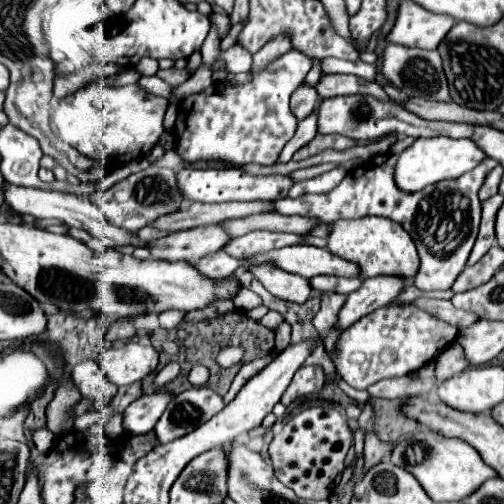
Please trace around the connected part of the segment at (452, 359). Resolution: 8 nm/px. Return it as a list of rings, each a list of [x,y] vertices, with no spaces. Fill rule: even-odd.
[[[452,343],[436,361],[436,379],[438,383],[442,379],[448,379],[456,373],[462,373],[464,369],[468,369],[468,361],[464,357],[464,349],[458,343]]]

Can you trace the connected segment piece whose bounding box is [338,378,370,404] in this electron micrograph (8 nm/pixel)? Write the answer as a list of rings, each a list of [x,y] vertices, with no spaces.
[[[341,378],[338,379],[338,386],[357,403],[366,404],[370,399],[370,395],[367,390],[354,389]]]

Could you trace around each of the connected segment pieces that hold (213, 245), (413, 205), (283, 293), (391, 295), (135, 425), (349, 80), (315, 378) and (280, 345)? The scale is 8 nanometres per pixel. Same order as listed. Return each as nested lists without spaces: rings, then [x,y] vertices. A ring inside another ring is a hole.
[[[206,225],[188,231],[178,231],[168,237],[150,243],[150,253],[154,259],[166,261],[198,261],[200,257],[220,251],[230,241],[230,235],[220,225]]]
[[[394,153],[376,155],[362,165],[348,171],[338,187],[322,195],[308,195],[298,199],[280,199],[276,201],[276,211],[282,215],[304,215],[316,217],[324,223],[338,219],[360,219],[366,215],[388,217],[400,223],[408,235],[414,239],[420,255],[420,273],[414,277],[414,285],[422,291],[442,291],[450,289],[456,277],[462,273],[466,259],[472,251],[472,245],[478,235],[482,205],[478,191],[486,175],[498,165],[494,159],[482,159],[472,171],[464,173],[458,179],[440,181],[428,185],[418,193],[400,193],[392,181],[392,165],[396,165]]]
[[[258,265],[250,269],[260,283],[276,297],[284,299],[284,301],[292,301],[292,303],[304,303],[312,297],[312,287],[306,279],[296,277],[296,275],[288,275],[282,269],[272,269],[272,265]]]
[[[374,277],[374,279],[368,279],[364,281],[364,285],[356,291],[356,293],[350,293],[344,307],[340,309],[340,315],[338,315],[338,321],[336,321],[336,327],[338,329],[348,329],[348,325],[354,325],[356,321],[360,321],[364,315],[388,305],[392,299],[396,299],[396,295],[400,295],[400,289],[404,289],[406,281],[400,281],[400,277]]]
[[[170,391],[142,395],[134,403],[130,403],[128,409],[124,411],[124,431],[128,435],[140,435],[152,431],[170,401],[172,401]]]
[[[322,75],[316,93],[318,97],[336,97],[336,95],[352,95],[352,93],[368,93],[366,81],[354,75]]]
[[[300,367],[292,379],[292,383],[288,385],[288,389],[282,395],[282,403],[290,405],[294,399],[308,395],[308,393],[316,393],[320,391],[324,385],[324,375],[320,367]]]
[[[282,321],[278,327],[276,327],[276,351],[284,351],[288,345],[290,345],[290,325],[288,321]]]

